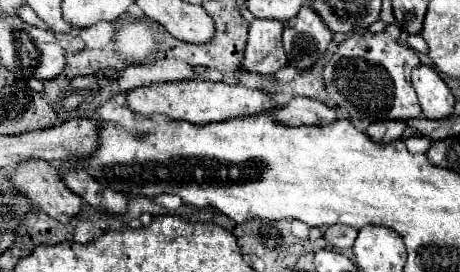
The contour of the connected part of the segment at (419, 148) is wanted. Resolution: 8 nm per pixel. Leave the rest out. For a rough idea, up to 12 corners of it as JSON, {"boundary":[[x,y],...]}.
{"boundary":[[410,136],[404,142],[412,154],[424,154],[430,140]]}

